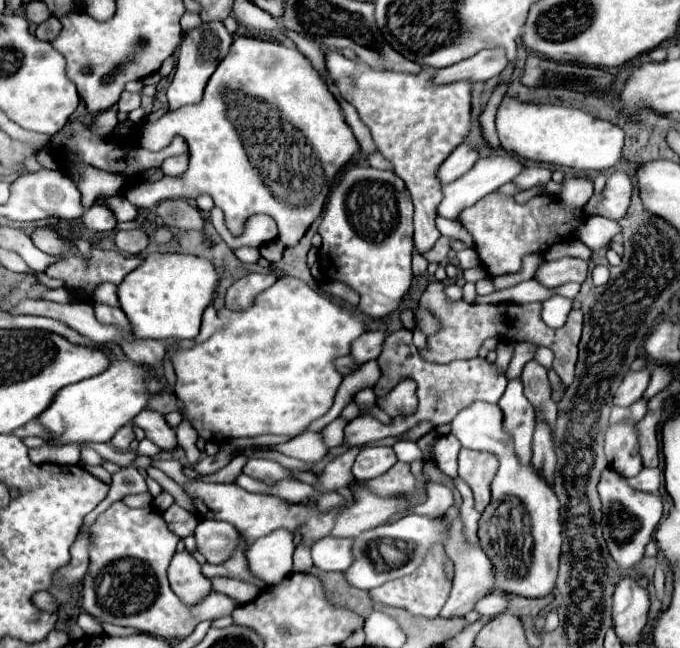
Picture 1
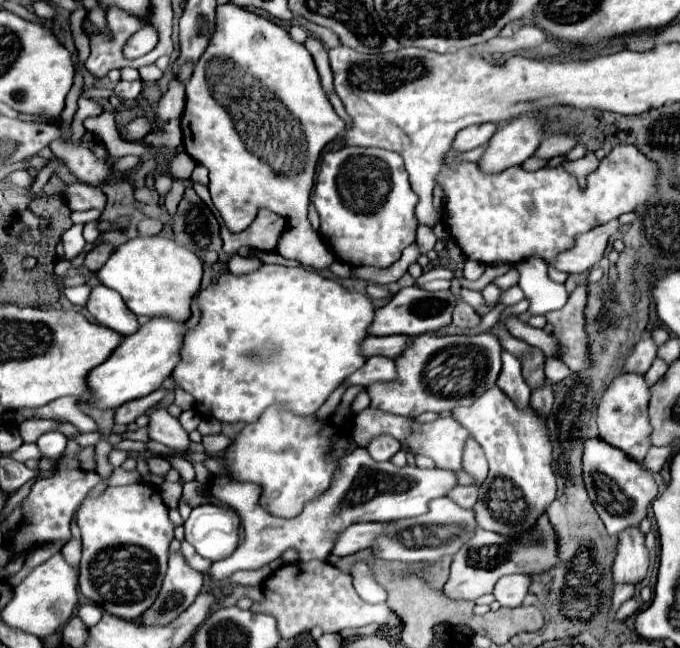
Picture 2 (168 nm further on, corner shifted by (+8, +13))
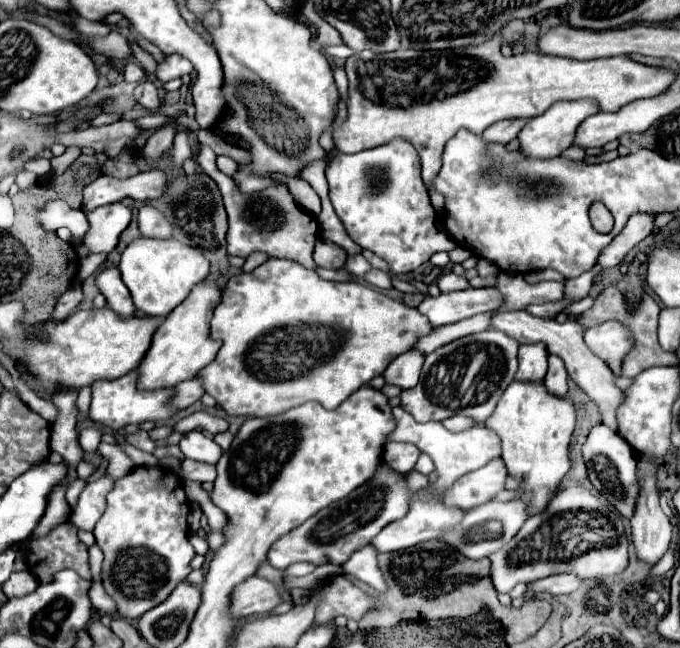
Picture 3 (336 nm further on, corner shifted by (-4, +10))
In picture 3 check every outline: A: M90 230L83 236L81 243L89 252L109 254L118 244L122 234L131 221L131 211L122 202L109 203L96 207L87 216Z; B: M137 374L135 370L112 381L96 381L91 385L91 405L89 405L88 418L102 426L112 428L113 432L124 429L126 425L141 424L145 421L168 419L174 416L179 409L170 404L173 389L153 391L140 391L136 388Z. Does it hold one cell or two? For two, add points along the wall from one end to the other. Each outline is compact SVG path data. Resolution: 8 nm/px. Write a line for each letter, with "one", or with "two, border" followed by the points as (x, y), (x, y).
A: one
B: one

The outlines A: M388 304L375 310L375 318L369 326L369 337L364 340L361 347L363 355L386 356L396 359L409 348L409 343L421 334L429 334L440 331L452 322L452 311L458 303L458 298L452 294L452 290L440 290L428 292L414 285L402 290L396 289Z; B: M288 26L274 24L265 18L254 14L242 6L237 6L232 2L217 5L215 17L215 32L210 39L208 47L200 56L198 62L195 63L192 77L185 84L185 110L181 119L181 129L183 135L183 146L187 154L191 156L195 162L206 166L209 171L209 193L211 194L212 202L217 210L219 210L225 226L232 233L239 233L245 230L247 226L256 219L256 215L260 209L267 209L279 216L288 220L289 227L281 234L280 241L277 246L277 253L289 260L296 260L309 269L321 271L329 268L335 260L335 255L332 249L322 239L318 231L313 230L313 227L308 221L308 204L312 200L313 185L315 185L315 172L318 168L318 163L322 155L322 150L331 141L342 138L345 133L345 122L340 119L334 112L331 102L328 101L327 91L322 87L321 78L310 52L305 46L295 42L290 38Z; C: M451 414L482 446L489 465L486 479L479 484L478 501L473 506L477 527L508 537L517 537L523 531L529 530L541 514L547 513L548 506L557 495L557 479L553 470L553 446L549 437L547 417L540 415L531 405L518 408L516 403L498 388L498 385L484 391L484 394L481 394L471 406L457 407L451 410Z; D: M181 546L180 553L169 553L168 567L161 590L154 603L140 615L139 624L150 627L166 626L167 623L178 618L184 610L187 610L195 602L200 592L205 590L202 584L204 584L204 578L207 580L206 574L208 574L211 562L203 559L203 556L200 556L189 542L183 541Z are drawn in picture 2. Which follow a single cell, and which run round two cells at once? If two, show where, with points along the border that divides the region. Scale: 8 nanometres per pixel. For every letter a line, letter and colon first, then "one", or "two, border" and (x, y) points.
A: two, border (369, 335), (399, 333), (414, 337)
B: one
C: one
D: two, border (181, 552), (184, 561), (188, 565), (205, 574)

